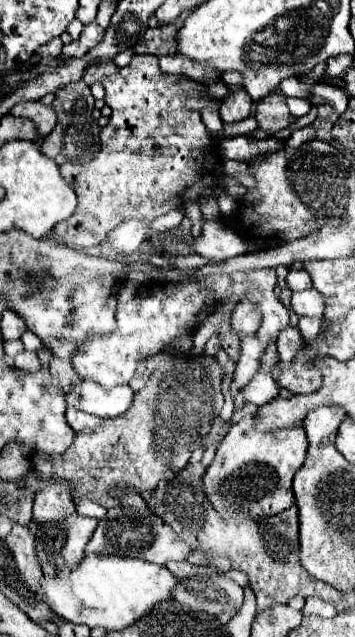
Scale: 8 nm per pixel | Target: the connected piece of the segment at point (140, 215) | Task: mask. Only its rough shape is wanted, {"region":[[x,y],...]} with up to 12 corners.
{"region":[[155,55],[87,65],[111,117],[79,203],[55,225],[79,251],[121,221],[199,203],[223,177],[207,85]]}

